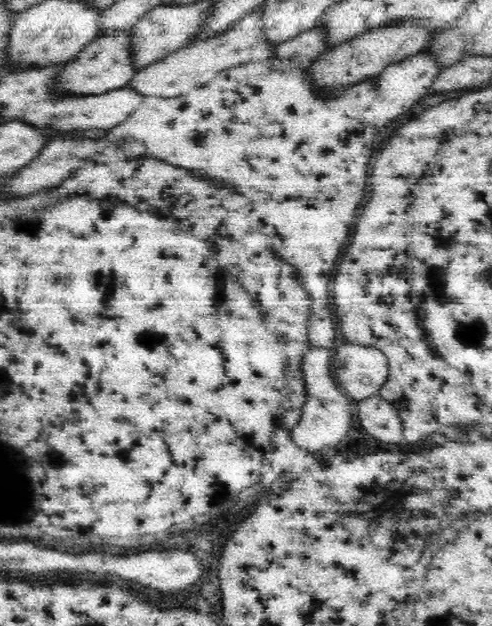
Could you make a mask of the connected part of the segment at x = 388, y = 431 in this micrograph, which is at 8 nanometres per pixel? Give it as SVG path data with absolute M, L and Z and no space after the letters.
M379 394L358 402L358 414L366 432L388 444L402 444L402 420L396 409Z

